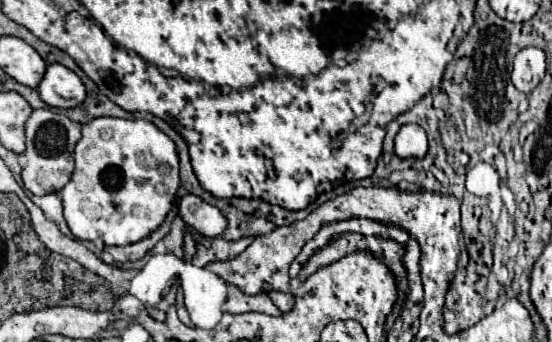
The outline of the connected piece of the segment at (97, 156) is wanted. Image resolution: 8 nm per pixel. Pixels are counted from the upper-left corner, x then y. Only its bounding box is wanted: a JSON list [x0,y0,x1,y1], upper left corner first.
[59,118,179,246]

